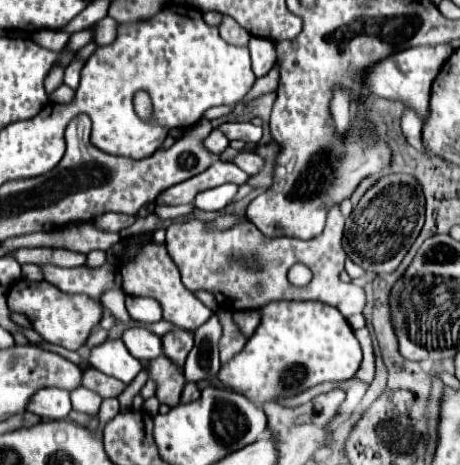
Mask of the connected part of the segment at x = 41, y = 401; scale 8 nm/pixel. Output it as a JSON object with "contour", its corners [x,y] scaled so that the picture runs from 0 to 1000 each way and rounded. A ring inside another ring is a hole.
{"contour":[[[85,839],[76,856],[67,856],[67,873],[59,873],[59,886],[72,886],[102,903],[137,903],[146,899],[154,882],[154,860],[146,839]]]}

